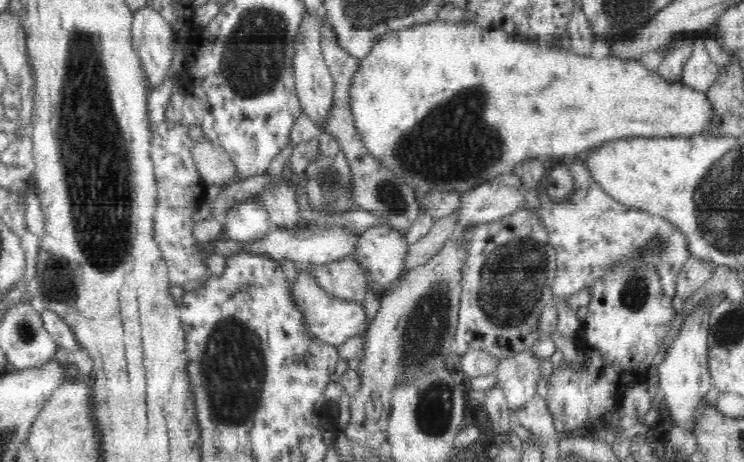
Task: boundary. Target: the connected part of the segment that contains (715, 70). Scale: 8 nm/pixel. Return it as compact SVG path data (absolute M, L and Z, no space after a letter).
M701 40L694 41L691 58L686 62L680 82L694 90L705 92L721 70L711 61Z

